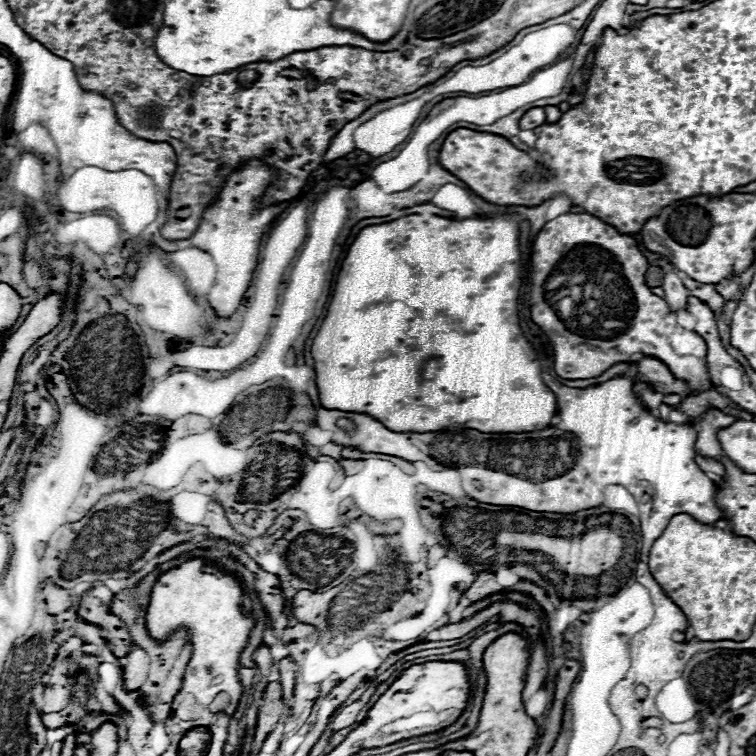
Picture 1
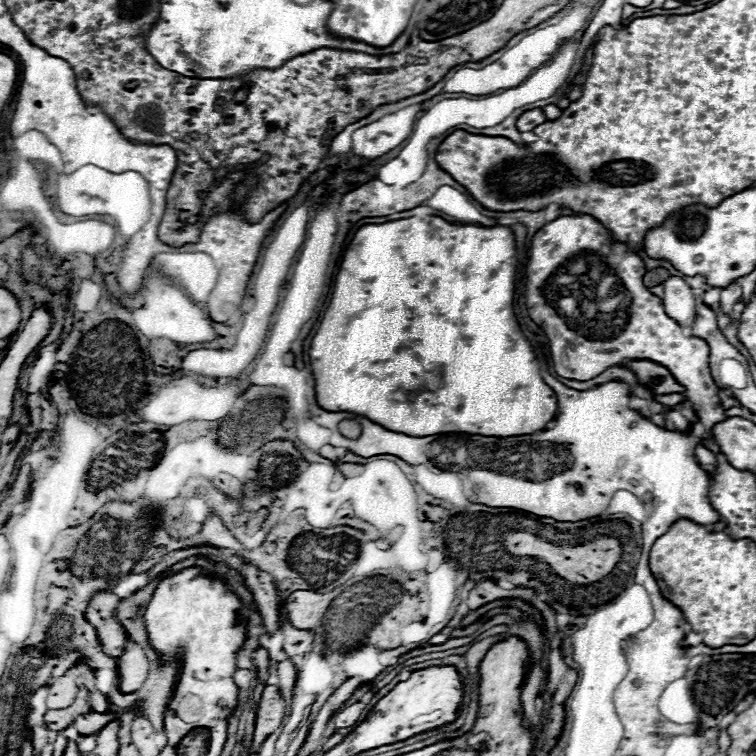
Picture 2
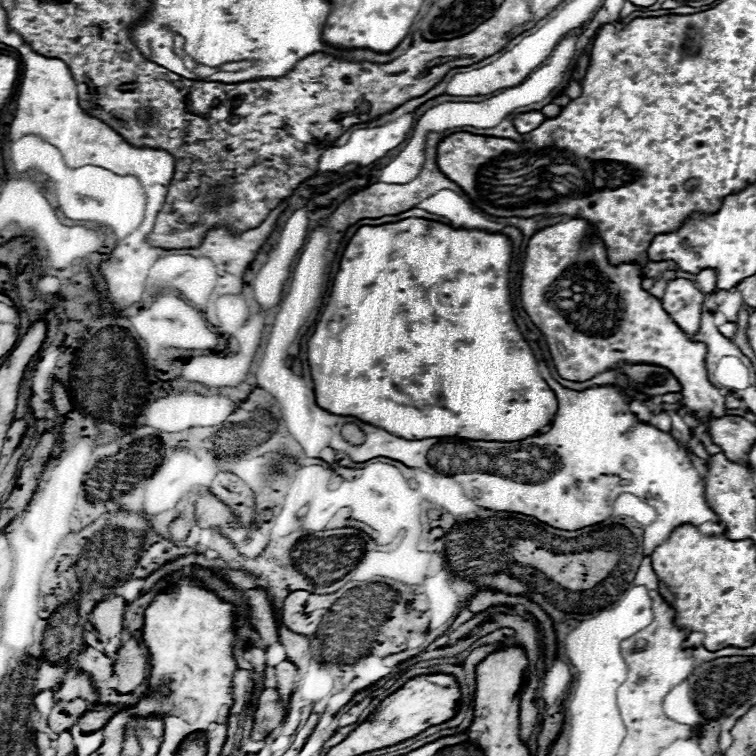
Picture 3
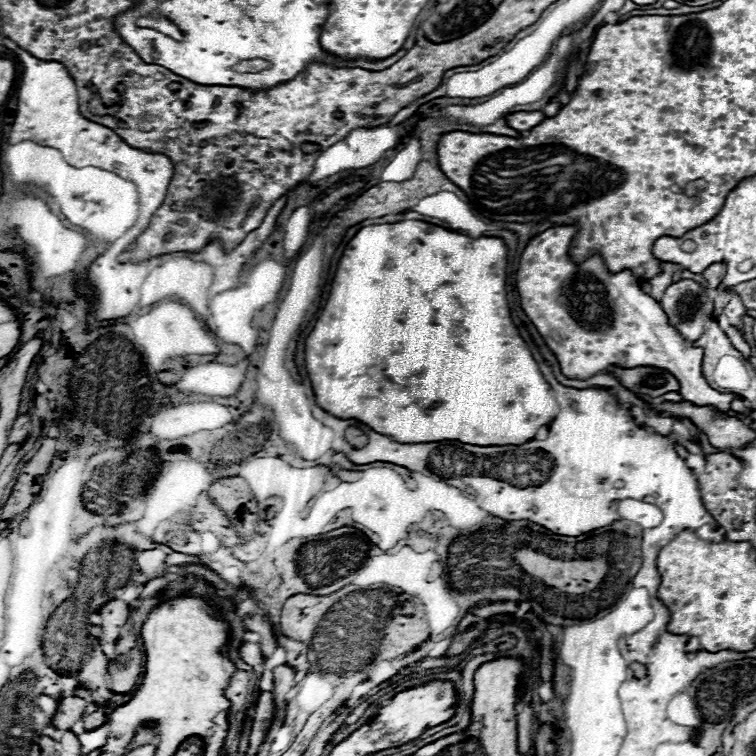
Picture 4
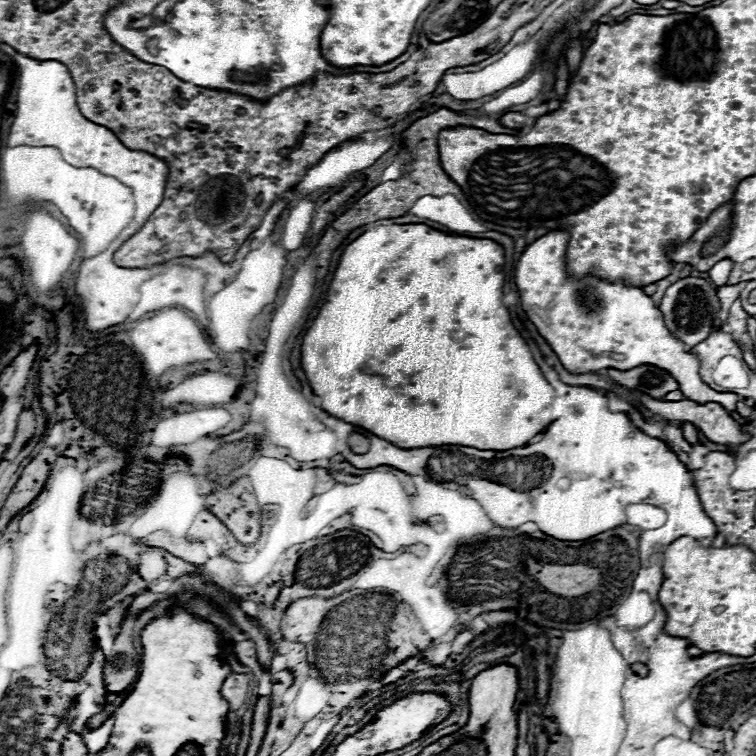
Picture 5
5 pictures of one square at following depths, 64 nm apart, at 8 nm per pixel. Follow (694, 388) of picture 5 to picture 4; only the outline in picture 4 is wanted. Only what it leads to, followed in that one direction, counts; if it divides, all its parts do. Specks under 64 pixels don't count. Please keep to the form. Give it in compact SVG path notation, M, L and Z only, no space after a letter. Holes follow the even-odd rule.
M556 226L538 234L528 242L526 250L522 252L520 266L516 272L522 310L532 320L532 324L538 328L548 348L558 358L562 372L568 378L588 378L606 370L608 366L620 366L620 368L660 366L668 370L672 376L676 376L676 380L680 382L680 394L686 402L692 402L696 406L714 404L718 410L724 412L730 410L732 400L738 396L722 394L708 386L708 382L702 376L702 350L692 346L690 342L684 342L684 338L676 334L676 330L668 324L668 318L660 308L660 304L652 296L642 292L632 272L624 270L618 274L610 274L602 264L600 256L592 256L580 266L576 266L570 260L568 248L574 234L576 234L576 226Z

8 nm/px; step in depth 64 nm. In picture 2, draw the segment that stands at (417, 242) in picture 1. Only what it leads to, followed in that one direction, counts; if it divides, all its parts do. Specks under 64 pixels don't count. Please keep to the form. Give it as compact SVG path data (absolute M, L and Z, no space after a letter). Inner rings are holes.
M412 216L412 218L404 218L404 220L394 220L394 222L386 222L386 224L368 224L368 226L362 226L352 242L348 244L346 252L344 252L344 258L340 262L340 272L336 274L336 280L334 280L334 292L332 292L332 300L324 312L324 318L320 322L320 328L316 332L316 336L312 338L314 346L310 346L310 364L312 364L312 372L314 372L314 378L316 378L316 398L318 398L318 404L324 408L324 410L332 410L332 412L354 412L358 416L364 416L380 426L384 426L386 430L396 430L400 434L408 434L408 436L434 436L434 434L448 434L448 432L464 432L464 434L480 434L480 436L496 436L496 438L508 438L508 436L524 436L524 434L534 434L538 430L544 430L546 424L556 416L556 394L554 390L542 380L540 376L540 368L538 368L538 360L528 344L528 340L524 338L524 334L520 332L520 326L514 318L514 268L516 268L516 248L514 248L514 236L510 232L508 226L492 226L492 228L486 228L486 226L476 226L476 224L450 224L438 216L424 216L424 218L418 218L418 216Z

